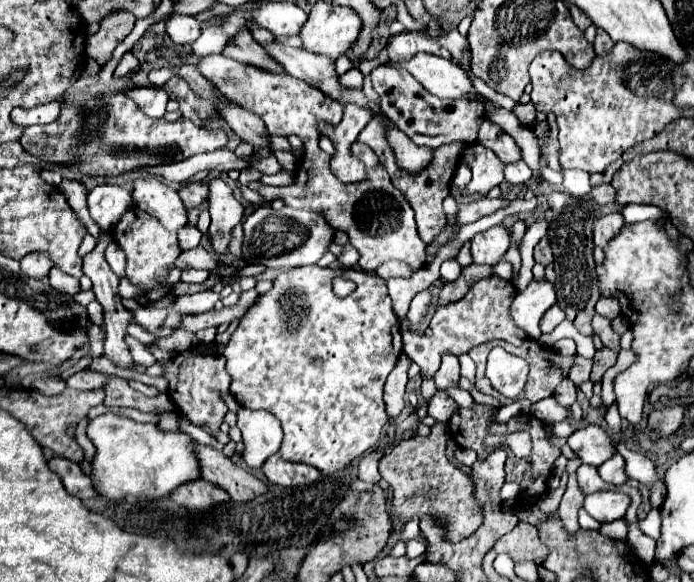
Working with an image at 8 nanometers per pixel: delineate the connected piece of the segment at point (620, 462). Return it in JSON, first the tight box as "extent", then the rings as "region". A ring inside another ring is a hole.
{"extent":[598,455,626,485],"region":[[[614,455],[612,459],[608,459],[606,463],[602,463],[598,467],[598,473],[604,481],[612,483],[612,485],[624,485],[626,483],[626,473],[624,473],[624,459],[622,455]]]}

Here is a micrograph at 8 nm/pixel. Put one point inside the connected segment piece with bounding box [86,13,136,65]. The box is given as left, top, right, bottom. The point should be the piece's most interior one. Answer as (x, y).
(99, 46)

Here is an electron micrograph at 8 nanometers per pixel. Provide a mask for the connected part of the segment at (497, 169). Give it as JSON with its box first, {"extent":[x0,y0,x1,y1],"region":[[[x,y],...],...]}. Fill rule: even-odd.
{"extent":[464,143,504,195],"region":[[[480,143],[468,147],[464,151],[464,159],[472,171],[472,181],[468,183],[464,195],[472,195],[472,193],[486,195],[492,187],[504,181],[504,163]]]}

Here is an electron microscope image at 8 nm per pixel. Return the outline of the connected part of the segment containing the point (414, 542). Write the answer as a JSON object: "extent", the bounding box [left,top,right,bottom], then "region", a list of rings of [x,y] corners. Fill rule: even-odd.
{"extent":[406,535,428,559],"region":[[[420,535],[418,539],[410,539],[410,541],[406,541],[406,545],[408,545],[406,557],[408,557],[408,559],[412,559],[412,557],[420,557],[420,555],[424,555],[428,541],[426,541],[426,537],[424,537],[424,535]]]}

